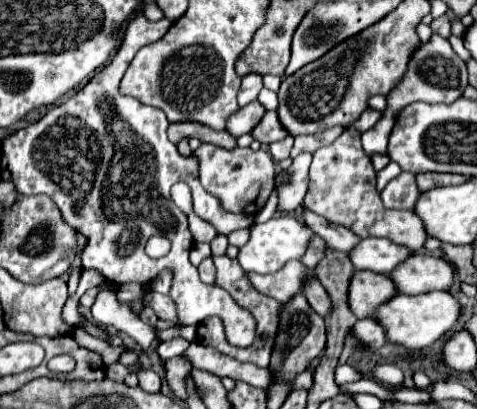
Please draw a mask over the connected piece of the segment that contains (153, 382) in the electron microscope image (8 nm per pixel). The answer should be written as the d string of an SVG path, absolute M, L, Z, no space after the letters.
M129 367L129 369L137 373L139 385L145 391L149 391L149 393L159 393L161 391L161 377L153 369L141 369L141 371L139 371L139 367Z

